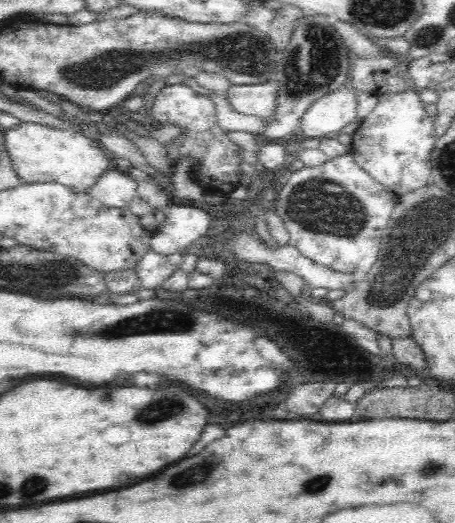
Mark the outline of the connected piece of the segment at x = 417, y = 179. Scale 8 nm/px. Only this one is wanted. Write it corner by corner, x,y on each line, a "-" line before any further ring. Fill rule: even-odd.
413,87
391,95
380,95
378,103
360,121
360,126
353,135
350,150
356,163
387,191
393,192
397,197
431,185
430,177
433,169
431,157
435,151
437,136
434,130
434,118
427,114
423,106
424,103
419,98
419,90

